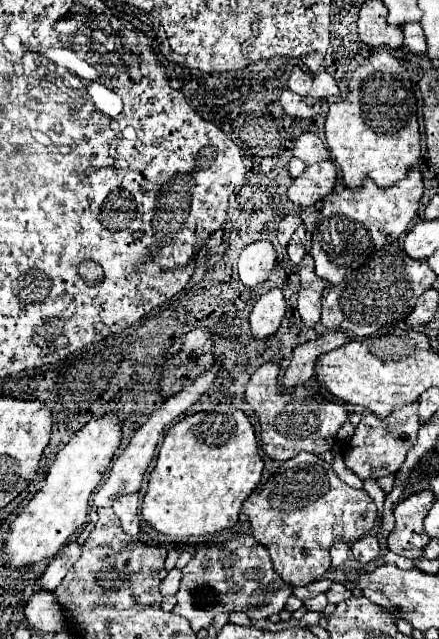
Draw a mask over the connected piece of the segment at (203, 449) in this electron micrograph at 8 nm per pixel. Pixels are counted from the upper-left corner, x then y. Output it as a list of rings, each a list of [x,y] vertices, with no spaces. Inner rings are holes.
[[[242,411],[188,415],[166,433],[160,445],[148,493],[142,501],[142,515],[150,527],[174,537],[230,529],[238,521],[242,501],[260,483],[262,469],[264,461],[258,455],[254,425]]]

